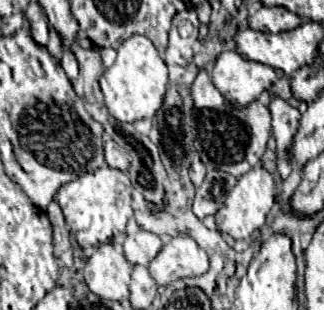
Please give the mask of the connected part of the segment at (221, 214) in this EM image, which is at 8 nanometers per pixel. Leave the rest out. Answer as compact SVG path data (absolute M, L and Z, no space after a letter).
M255 166L237 180L235 188L229 192L229 196L225 200L225 206L215 214L217 228L221 232L233 236L235 240L245 240L267 222L267 214L271 212L273 204L275 204L273 176L263 166Z

